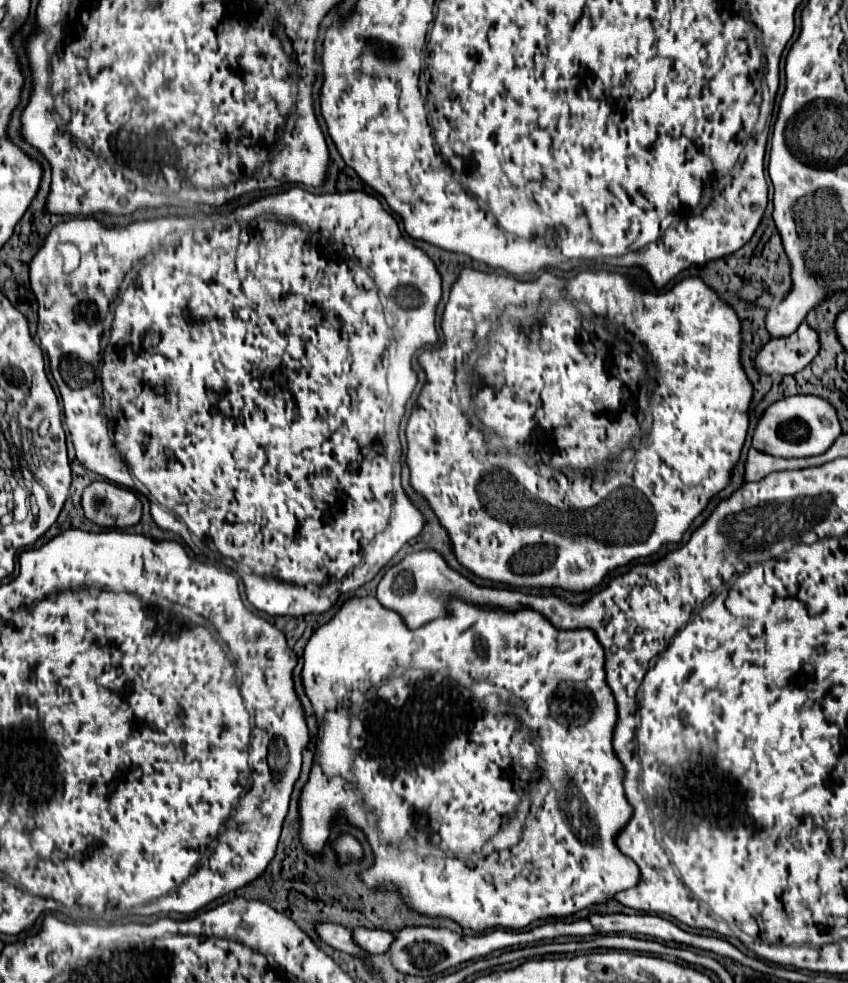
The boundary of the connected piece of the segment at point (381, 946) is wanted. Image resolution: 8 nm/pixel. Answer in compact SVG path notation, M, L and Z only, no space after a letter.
M353 930L355 942L359 942L371 954L387 954L395 936L387 930Z

